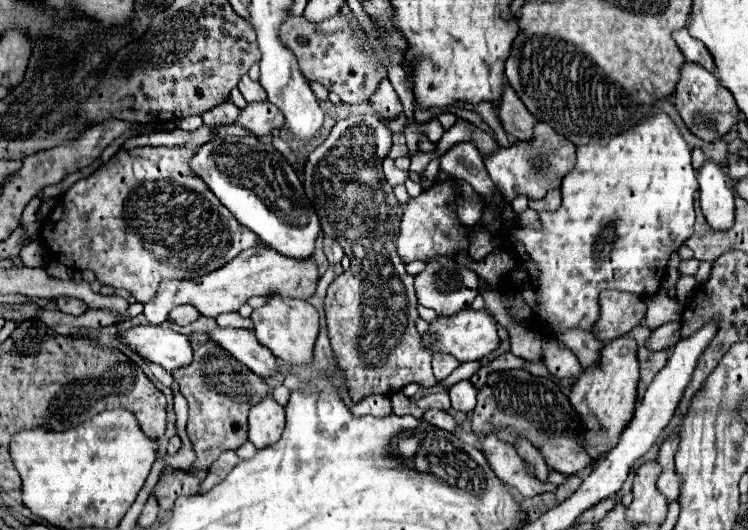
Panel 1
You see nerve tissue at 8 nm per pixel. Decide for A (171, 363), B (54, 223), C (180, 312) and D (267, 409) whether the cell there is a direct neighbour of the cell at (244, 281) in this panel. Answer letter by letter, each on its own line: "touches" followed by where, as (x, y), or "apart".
A: touches (154, 324)
B: touches (199, 275)
C: touches (184, 304)
D: apart

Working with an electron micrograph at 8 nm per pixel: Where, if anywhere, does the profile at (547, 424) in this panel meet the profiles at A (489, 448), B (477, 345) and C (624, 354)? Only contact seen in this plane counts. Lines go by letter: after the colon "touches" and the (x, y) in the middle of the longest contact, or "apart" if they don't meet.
A: touches (497, 436)
B: apart
C: touches (582, 423)

